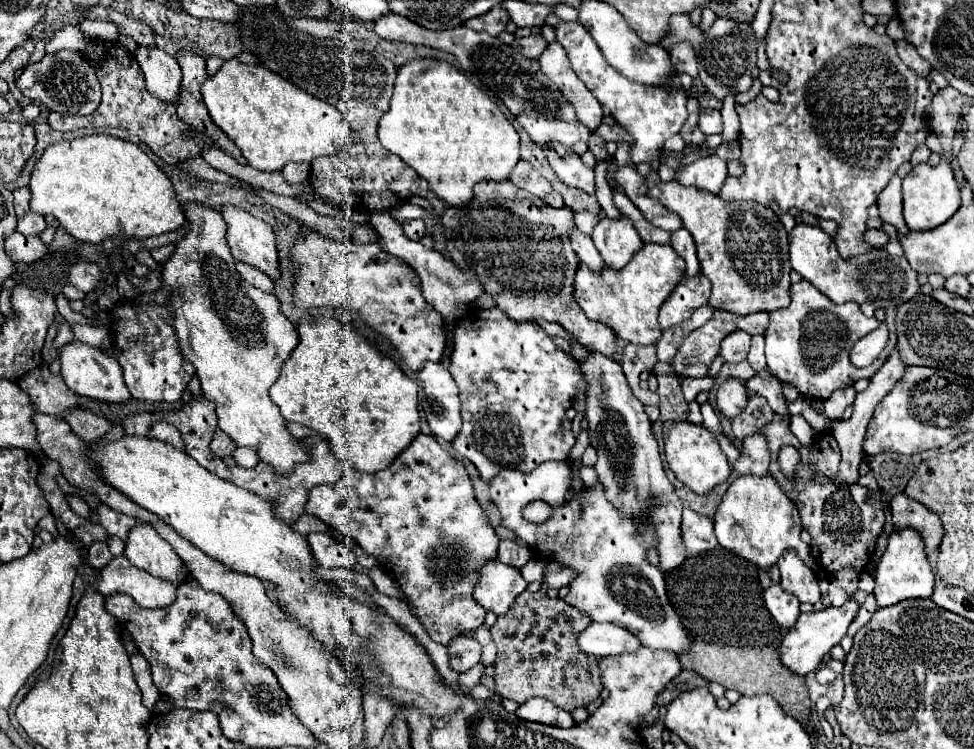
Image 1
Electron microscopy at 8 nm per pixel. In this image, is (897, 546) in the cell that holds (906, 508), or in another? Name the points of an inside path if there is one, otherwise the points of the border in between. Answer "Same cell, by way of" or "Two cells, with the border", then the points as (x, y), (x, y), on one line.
Two cells, with the border (896, 529), (902, 530), (903, 528), (908, 527), (914, 528), (920, 534), (920, 537), (923, 537), (925, 550), (928, 555)

